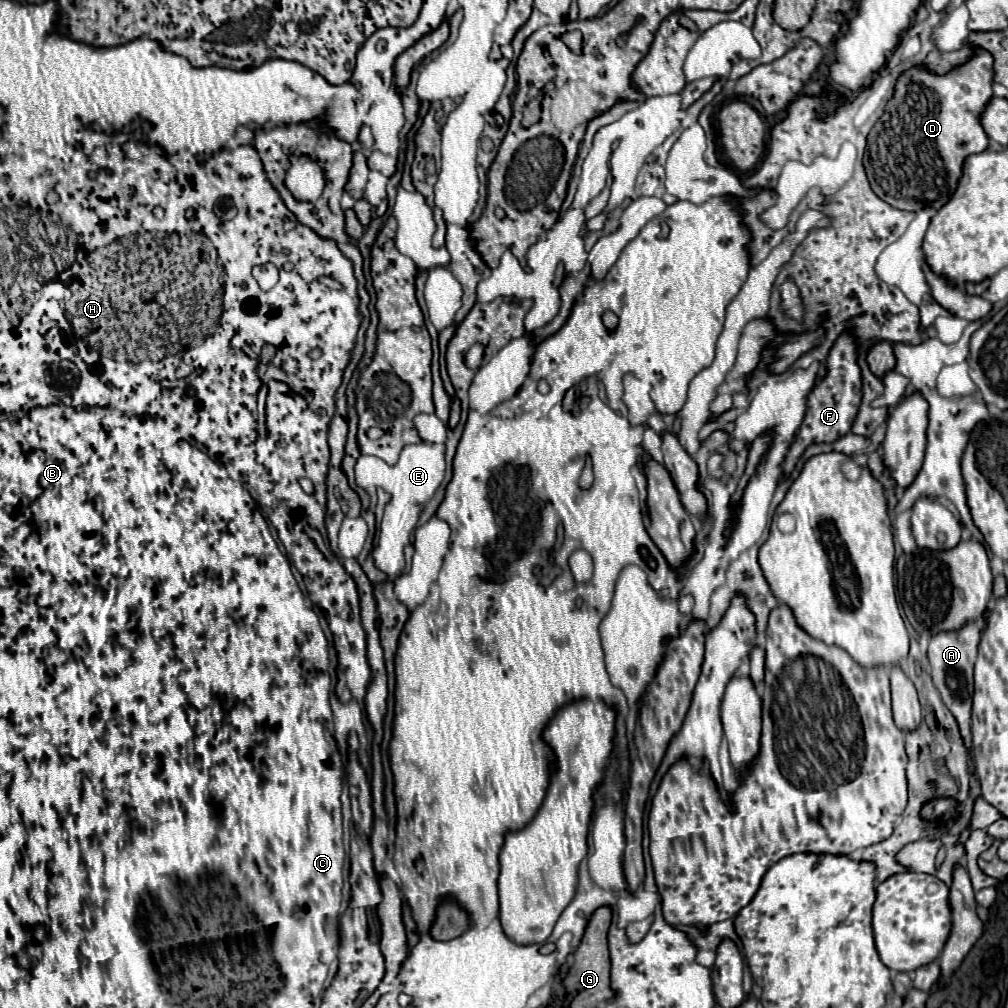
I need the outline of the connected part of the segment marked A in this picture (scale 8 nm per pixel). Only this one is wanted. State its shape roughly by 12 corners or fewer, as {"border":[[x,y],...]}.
{"border":[[979,628],[929,642],[933,684],[967,750]]}

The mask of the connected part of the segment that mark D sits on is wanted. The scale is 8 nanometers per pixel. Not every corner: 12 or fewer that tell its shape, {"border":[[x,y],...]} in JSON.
{"border":[[993,56],[945,76],[911,68],[867,136],[873,192],[943,208],[981,114]]}

